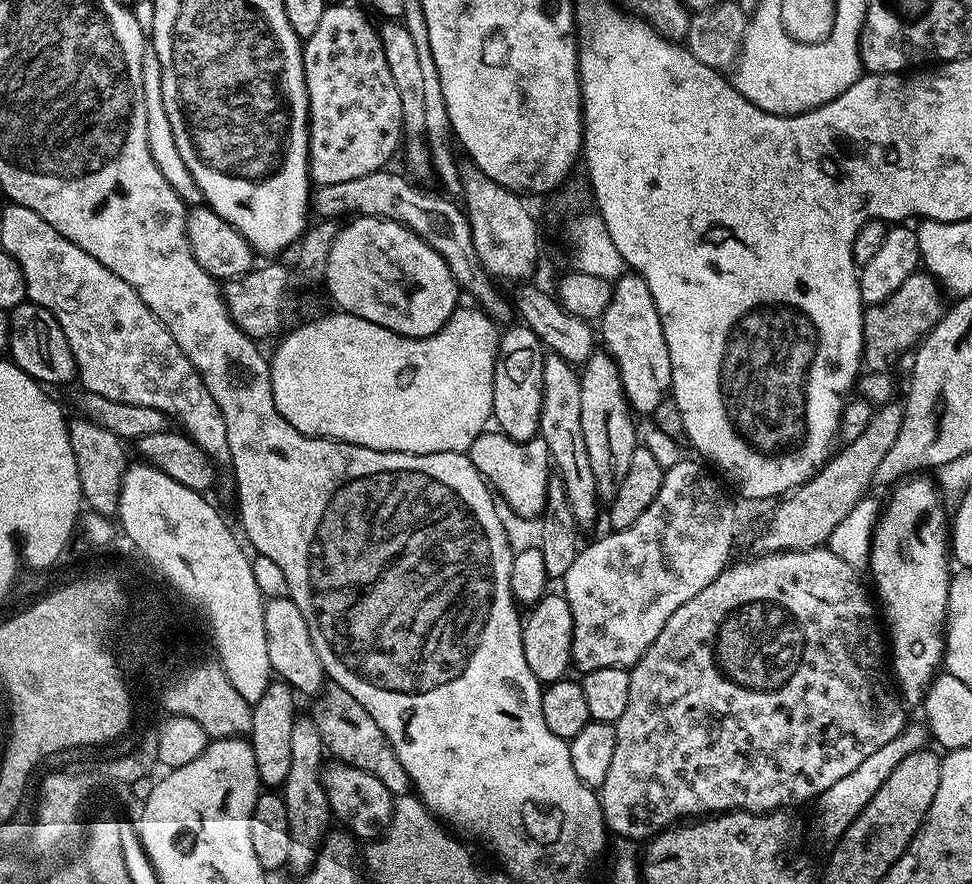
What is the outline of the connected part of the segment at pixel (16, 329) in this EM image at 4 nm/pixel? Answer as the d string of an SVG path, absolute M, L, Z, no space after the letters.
M31 302L19 304L11 309L10 323L12 333L8 339L10 359L18 365L27 376L32 376L41 385L68 384L77 379L74 354L70 350L70 342L66 342L66 334L62 334L62 326L42 306Z

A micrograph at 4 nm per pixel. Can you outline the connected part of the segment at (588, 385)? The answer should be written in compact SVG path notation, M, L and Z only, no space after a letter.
M594 351L592 356L583 363L579 373L582 390L582 438L586 442L586 454L590 454L590 470L594 470L599 499L610 502L616 497L618 486L622 486L622 478L626 478L626 470L630 470L630 458L634 458L634 450L638 447L636 424L632 421L634 413L628 406L622 378L618 374L618 366L607 351Z

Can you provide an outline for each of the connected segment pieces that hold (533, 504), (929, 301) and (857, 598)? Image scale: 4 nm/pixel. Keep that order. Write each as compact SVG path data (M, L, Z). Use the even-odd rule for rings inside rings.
M485 430L471 443L468 455L481 476L498 494L500 492L516 515L526 520L541 517L546 504L547 482L552 473L549 447L543 437L516 442L499 430Z
M917 270L913 276L906 278L906 282L902 282L902 286L898 286L898 290L894 290L894 294L890 294L890 298L883 300L881 304L873 304L865 311L864 314L864 354L863 363L867 365L871 371L887 372L893 366L899 356L904 356L913 351L920 342L927 336L928 332L939 323L940 318L946 311L946 303L944 304L945 289L939 280L927 270Z
M826 546L811 548L808 552L769 552L757 557L757 560L744 560L741 564L728 566L704 590L679 606L653 644L631 666L628 674L630 698L626 710L622 710L622 718L615 723L614 759L610 761L606 782L598 789L600 808L609 833L616 835L617 832L617 837L625 840L644 842L689 818L704 818L721 812L775 812L791 809L791 804L815 801L817 796L830 790L834 782L846 778L846 774L870 758L874 750L882 750L890 738L904 731L906 708L890 683L886 640L876 629L878 608L860 581L861 573L842 562L842 558Z

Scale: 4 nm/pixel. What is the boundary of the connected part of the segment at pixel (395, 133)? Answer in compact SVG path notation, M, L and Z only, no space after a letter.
M336 4L325 7L322 18L314 30L314 34L306 37L302 44L304 54L304 87L306 89L306 172L309 177L316 179L317 185L333 184L334 182L350 182L350 178L362 178L371 172L381 171L384 164L392 155L397 155L402 144L404 119L402 118L402 98L398 98L398 87L394 84L394 75L387 65L382 36L379 31L372 29L372 24L356 8L346 4Z

